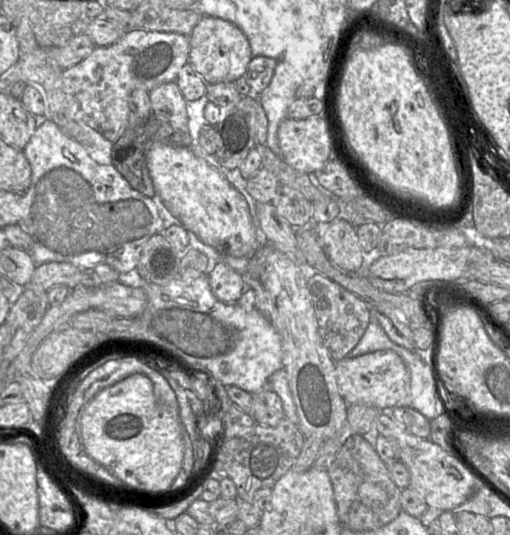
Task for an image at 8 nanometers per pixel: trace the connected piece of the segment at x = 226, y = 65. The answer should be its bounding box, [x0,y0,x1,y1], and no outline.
[188,16,253,84]

